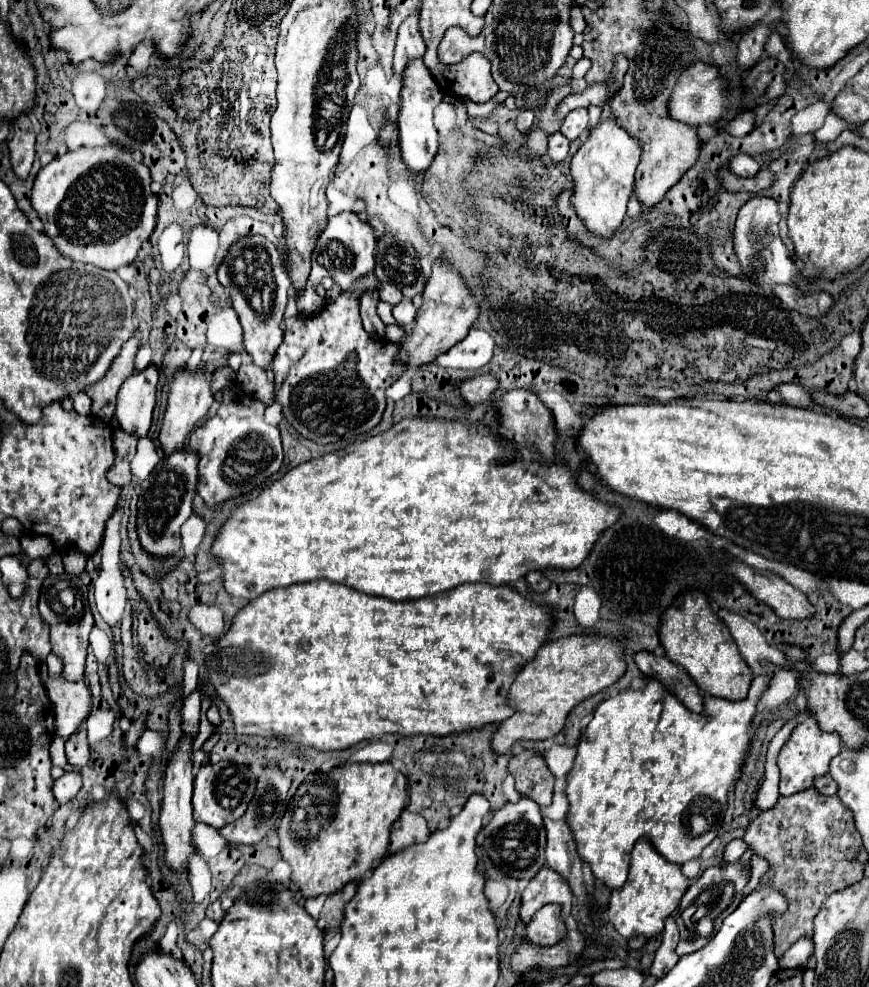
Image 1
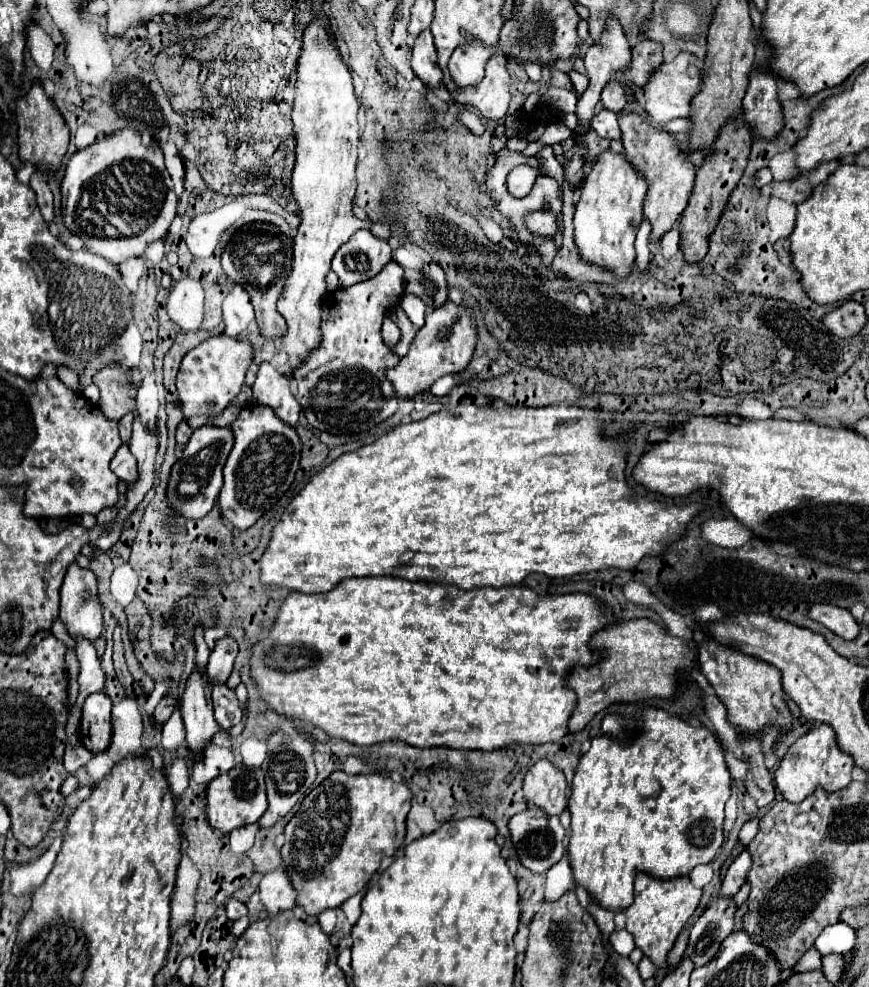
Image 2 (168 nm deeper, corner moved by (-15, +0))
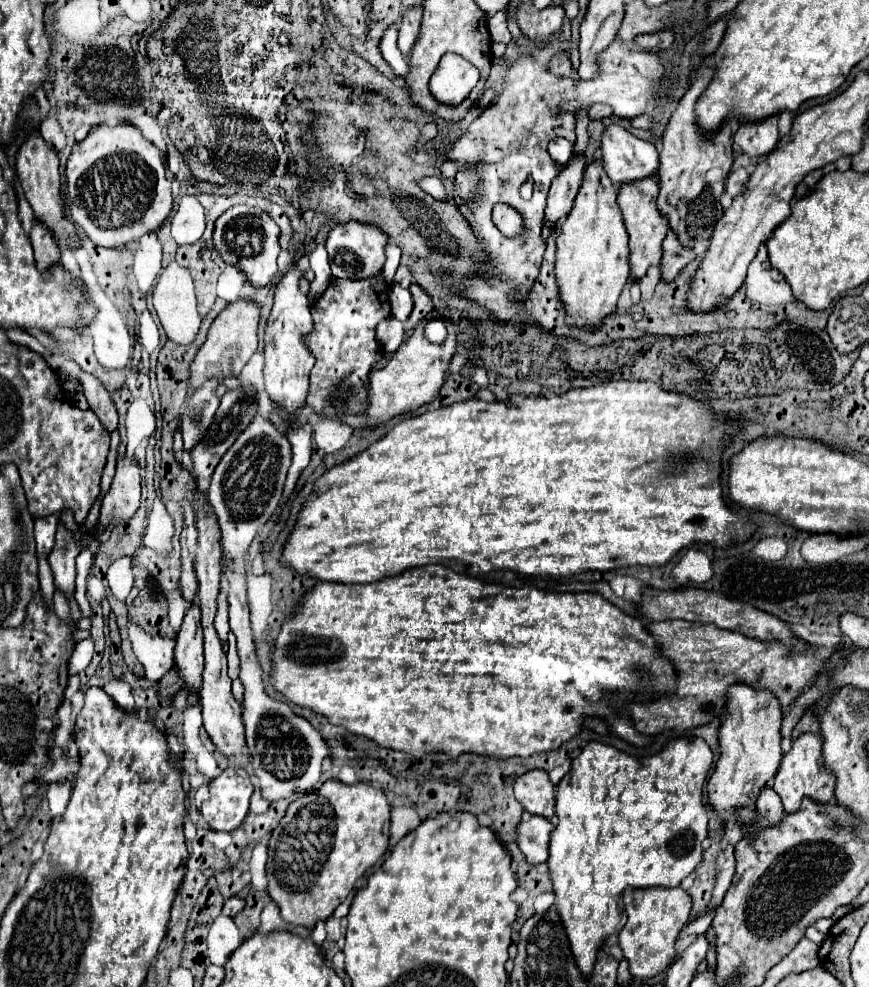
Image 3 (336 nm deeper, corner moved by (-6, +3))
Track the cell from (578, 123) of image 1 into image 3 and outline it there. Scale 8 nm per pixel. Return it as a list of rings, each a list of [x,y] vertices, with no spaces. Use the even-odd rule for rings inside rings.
[[[610,126],[602,138],[604,172],[614,184],[658,178],[660,154],[652,142],[632,136],[622,126]]]

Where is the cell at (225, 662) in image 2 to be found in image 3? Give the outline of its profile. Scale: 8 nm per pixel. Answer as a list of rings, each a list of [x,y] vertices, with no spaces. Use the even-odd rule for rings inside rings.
[[[222,592],[218,594],[218,614],[216,614],[214,626],[218,630],[220,640],[226,640],[226,636],[230,632],[230,626],[228,626],[228,600],[226,600],[226,596]]]

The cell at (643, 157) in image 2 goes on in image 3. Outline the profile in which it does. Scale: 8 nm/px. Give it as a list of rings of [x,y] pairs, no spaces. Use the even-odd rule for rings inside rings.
[[[654,178],[636,180],[632,184],[622,184],[622,188],[618,192],[618,206],[622,210],[624,226],[630,236],[630,256],[628,256],[630,280],[636,280],[636,282],[642,276],[646,276],[650,266],[658,266],[660,258],[662,258],[662,240],[666,238],[668,222],[658,212],[656,198],[658,198],[658,184]]]

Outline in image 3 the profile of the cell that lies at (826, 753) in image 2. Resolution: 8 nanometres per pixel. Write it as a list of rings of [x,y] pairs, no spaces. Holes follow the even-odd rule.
[[[808,732],[798,736],[792,744],[792,750],[788,754],[784,754],[772,788],[782,798],[784,810],[788,814],[796,812],[800,808],[802,798],[814,798],[814,800],[820,800],[820,802],[828,802],[834,796],[834,776],[824,766],[822,738],[818,738],[814,734],[808,734]]]

